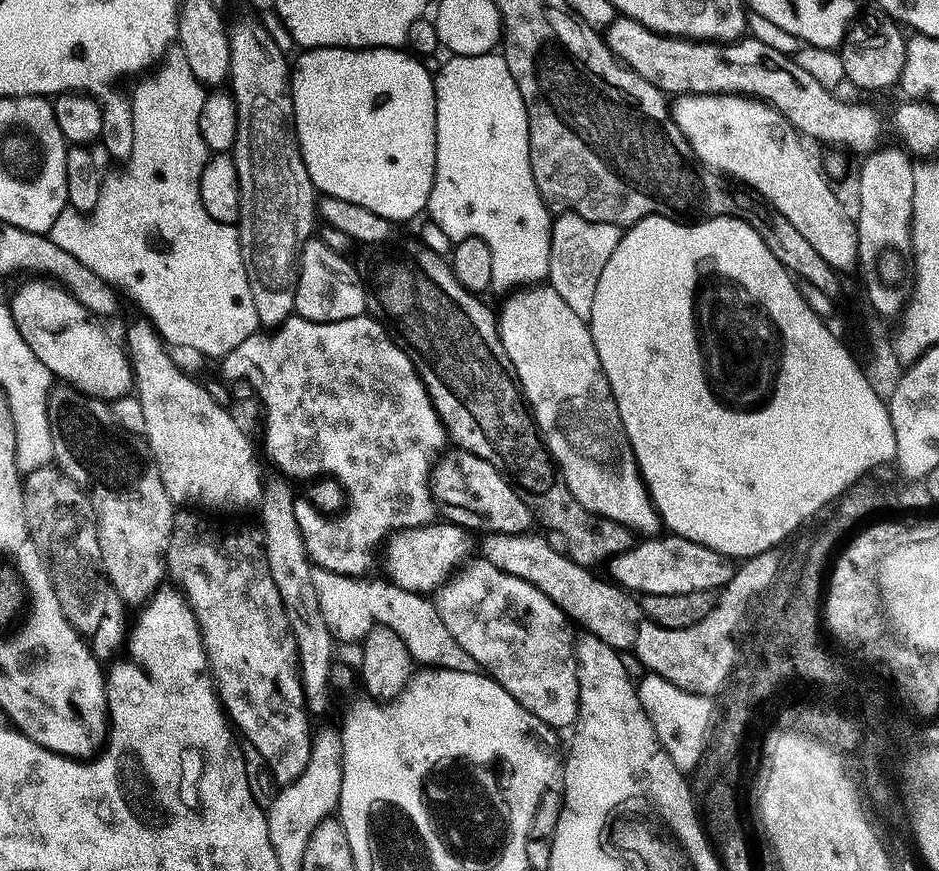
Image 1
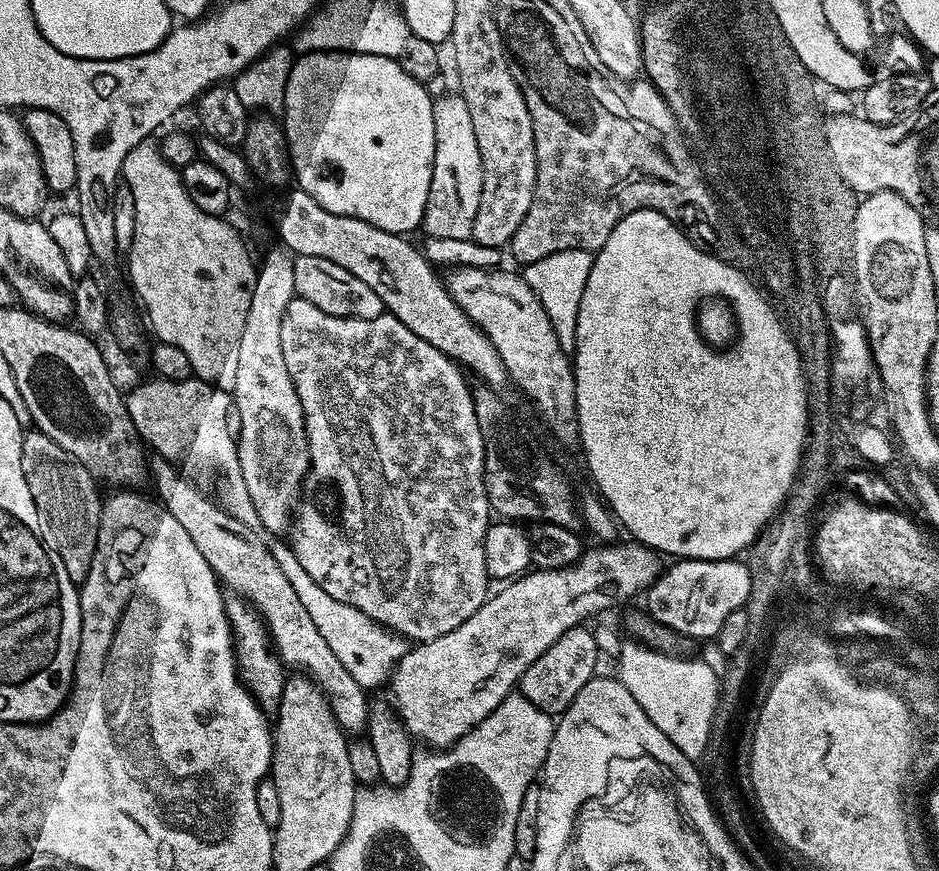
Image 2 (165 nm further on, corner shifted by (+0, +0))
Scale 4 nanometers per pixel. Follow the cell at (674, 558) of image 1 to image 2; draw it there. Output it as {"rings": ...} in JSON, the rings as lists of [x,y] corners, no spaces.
{"rings":[[[612,542],[607,546],[596,546],[600,548],[593,552],[592,549],[585,551],[582,559],[566,570],[529,571],[501,587],[504,589],[486,601],[482,610],[478,610],[470,622],[458,626],[458,630],[431,640],[429,644],[417,643],[402,657],[390,676],[392,692],[396,695],[395,711],[404,728],[433,749],[451,749],[517,691],[530,666],[545,656],[567,632],[587,625],[591,616],[608,612],[615,604],[624,604],[635,596],[643,597],[662,575],[661,557],[644,544],[620,543]]]}

